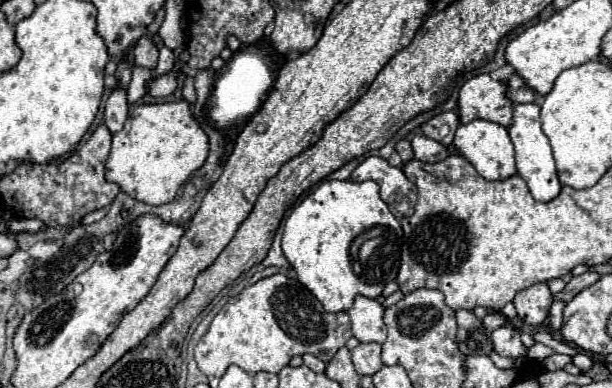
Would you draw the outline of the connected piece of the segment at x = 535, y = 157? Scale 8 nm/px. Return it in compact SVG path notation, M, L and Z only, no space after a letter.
M536 103L514 105L514 119L512 119L512 127L508 131L510 131L510 139L514 143L514 149L516 149L518 175L528 183L528 189L536 201L552 201L560 193L562 185L558 181L552 147L540 127L540 107Z

